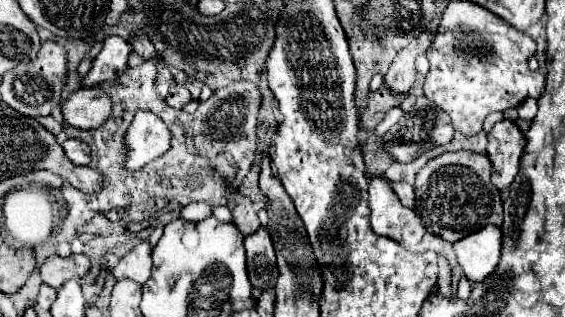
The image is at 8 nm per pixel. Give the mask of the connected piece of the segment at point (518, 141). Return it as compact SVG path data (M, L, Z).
M512 120L496 122L488 132L488 156L494 164L492 182L498 190L504 190L516 178L524 146L526 138Z

